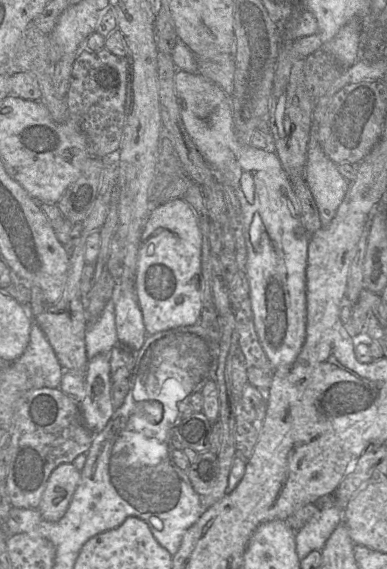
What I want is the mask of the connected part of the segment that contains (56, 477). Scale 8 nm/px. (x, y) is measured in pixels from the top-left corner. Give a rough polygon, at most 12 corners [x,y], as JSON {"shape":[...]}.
{"shape":[[73,463],[52,471],[37,508],[65,515],[80,476]]}

